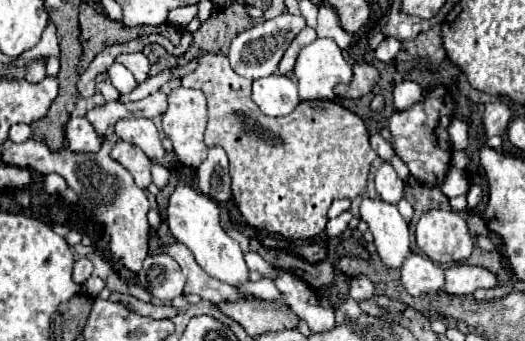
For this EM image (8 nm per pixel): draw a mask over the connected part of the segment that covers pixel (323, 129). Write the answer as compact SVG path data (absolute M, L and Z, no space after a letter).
M204 52L198 56L198 66L182 78L184 88L200 88L208 100L206 146L220 146L230 160L232 196L250 226L264 228L284 238L312 238L320 234L328 222L328 208L336 198L356 198L364 194L370 164L378 156L368 142L368 130L360 116L330 100L300 102L296 110L282 118L270 118L250 98L250 80L238 76L228 58L222 54Z

